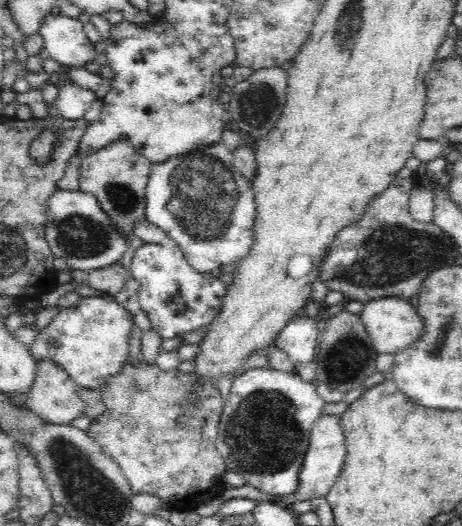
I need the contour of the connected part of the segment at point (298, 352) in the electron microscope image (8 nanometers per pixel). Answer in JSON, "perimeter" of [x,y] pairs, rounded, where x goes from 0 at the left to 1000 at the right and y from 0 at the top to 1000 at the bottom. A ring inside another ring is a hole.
{"perimeter":[[[636,605],[606,633],[597,646],[597,658],[613,665],[636,694],[675,688],[684,673],[688,654],[690,624],[682,605]]]}

